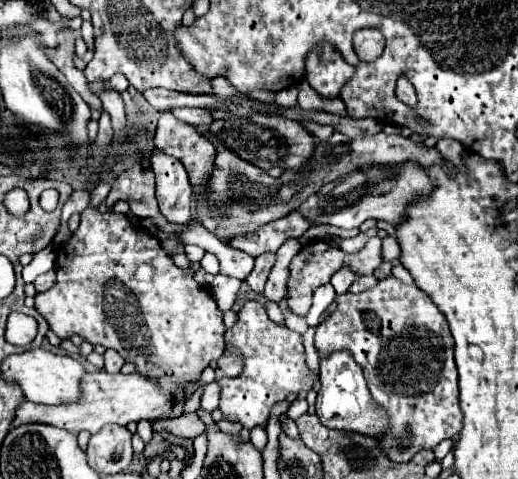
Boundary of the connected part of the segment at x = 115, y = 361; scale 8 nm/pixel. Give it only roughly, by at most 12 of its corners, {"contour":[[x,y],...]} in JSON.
{"contour":[[105,350],[105,370],[119,372],[125,360],[115,350]]}

